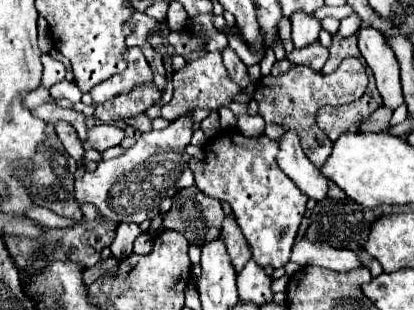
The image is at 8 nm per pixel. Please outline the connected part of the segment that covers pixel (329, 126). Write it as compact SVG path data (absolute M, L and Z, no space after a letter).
M367 68L367 74L369 74L369 86L359 100L355 100L353 104L347 104L347 106L319 110L317 124L329 136L329 140L337 140L345 132L357 132L359 124L381 106L383 100L375 88L375 78L369 68Z

